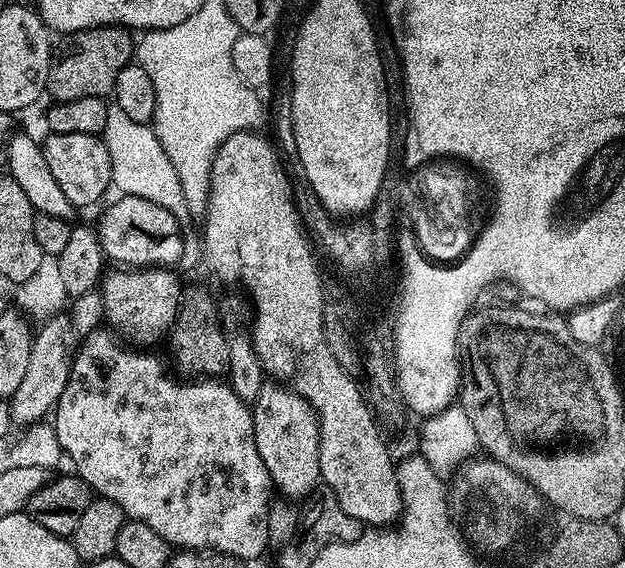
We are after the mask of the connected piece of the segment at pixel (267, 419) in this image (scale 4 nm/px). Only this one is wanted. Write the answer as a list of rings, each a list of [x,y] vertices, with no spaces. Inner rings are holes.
[[[282,382],[263,383],[260,394],[252,401],[254,414],[254,441],[256,450],[260,450],[260,458],[264,458],[264,466],[270,475],[270,483],[283,497],[305,498],[319,487],[320,474],[320,430],[318,416],[313,406],[299,392]]]

